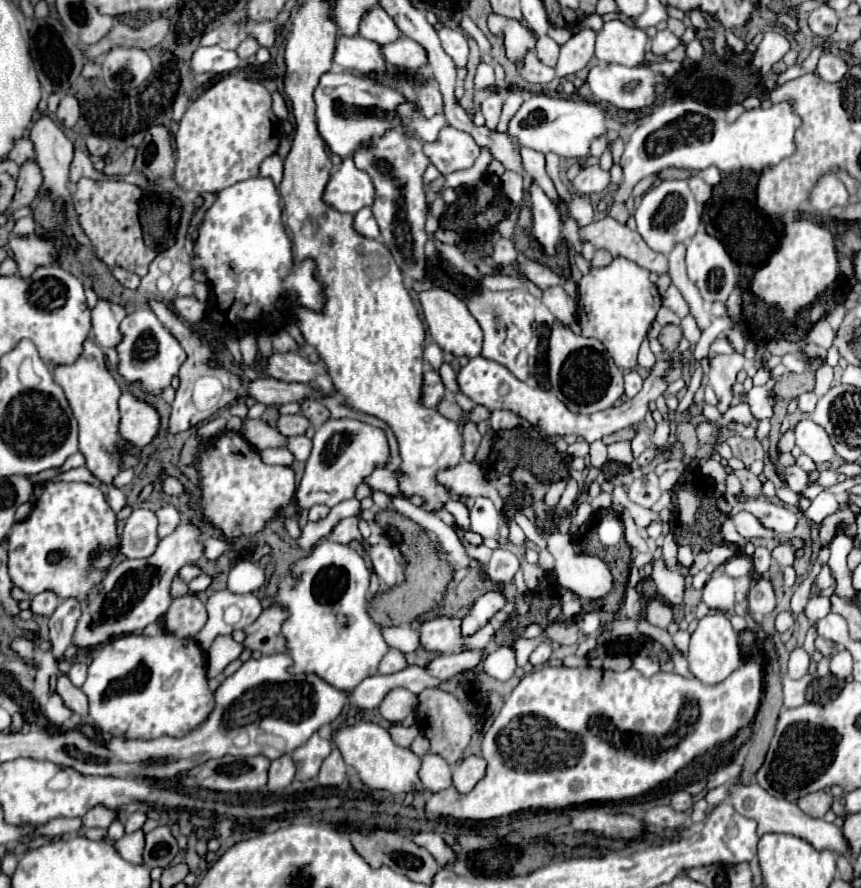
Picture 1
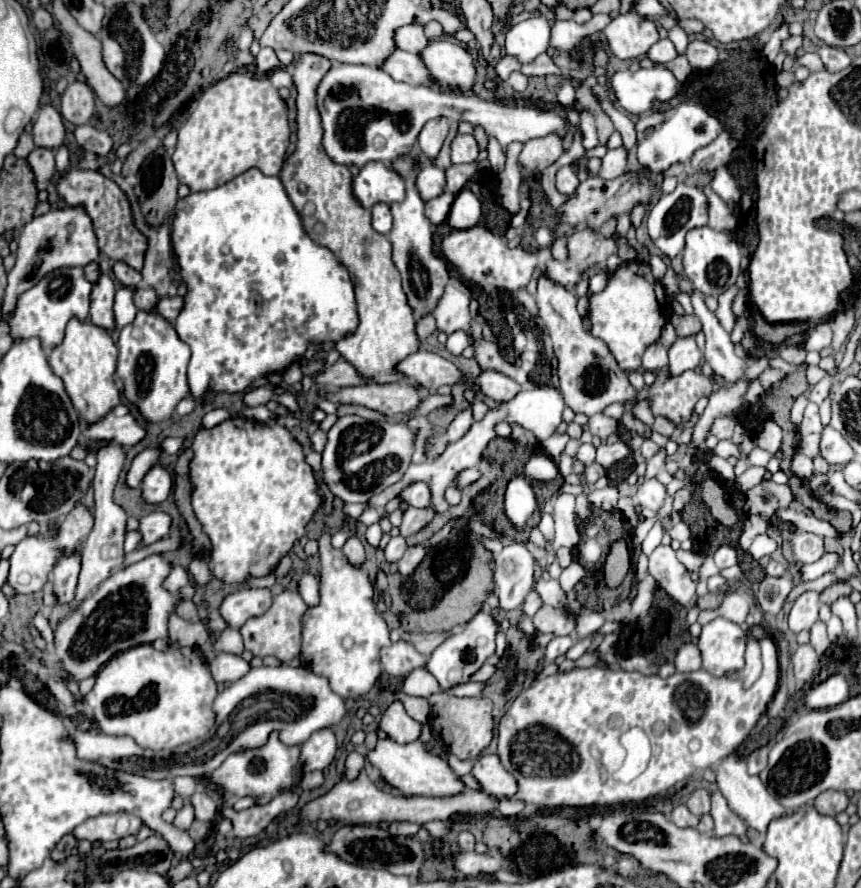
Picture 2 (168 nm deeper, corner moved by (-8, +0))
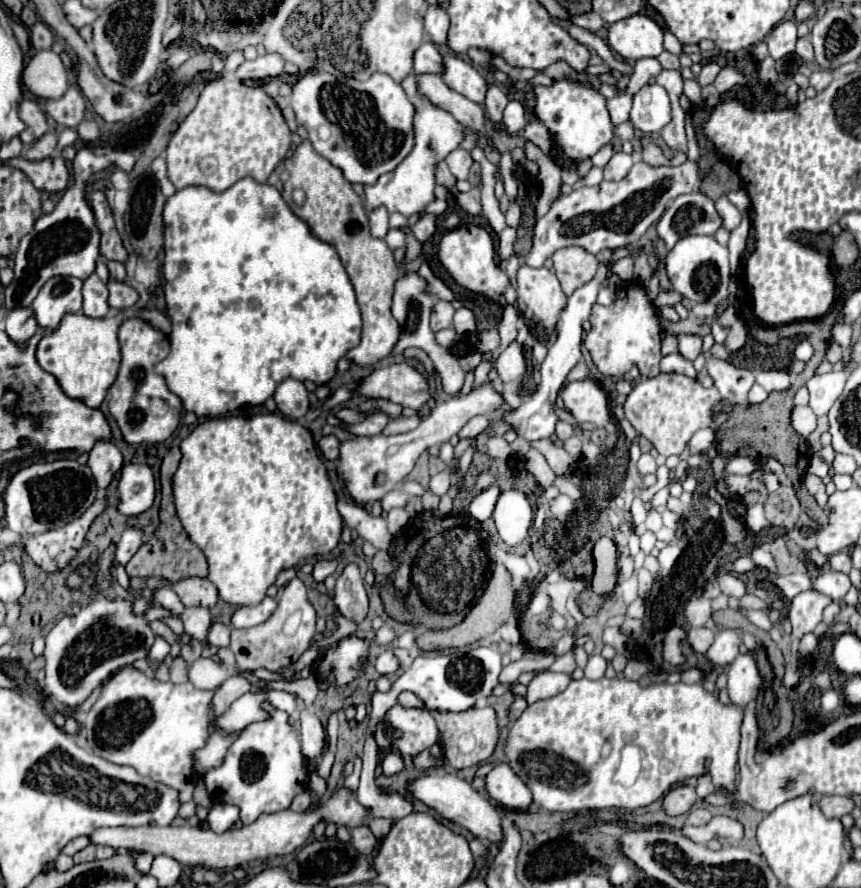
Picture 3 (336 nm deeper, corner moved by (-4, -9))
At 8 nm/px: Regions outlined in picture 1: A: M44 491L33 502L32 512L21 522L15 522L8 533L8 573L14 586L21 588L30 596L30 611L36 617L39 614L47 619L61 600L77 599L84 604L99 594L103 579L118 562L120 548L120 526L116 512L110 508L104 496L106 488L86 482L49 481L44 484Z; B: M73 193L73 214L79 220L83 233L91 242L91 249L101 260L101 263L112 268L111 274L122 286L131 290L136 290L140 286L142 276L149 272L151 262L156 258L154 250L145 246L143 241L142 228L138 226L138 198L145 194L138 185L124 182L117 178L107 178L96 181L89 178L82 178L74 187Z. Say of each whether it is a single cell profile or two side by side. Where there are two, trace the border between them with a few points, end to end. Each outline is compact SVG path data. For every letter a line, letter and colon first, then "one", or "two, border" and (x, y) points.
A: two, border (30, 598), (36, 593), (48, 590), (61, 599)
B: two, border (112, 268), (114, 266), (123, 267), (132, 271), (140, 278)

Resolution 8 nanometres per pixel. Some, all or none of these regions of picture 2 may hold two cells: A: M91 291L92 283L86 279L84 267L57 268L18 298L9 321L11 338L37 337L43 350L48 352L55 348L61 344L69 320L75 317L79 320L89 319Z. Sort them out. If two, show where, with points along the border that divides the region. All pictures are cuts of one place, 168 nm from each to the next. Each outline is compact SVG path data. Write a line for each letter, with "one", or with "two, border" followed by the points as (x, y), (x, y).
A: one

